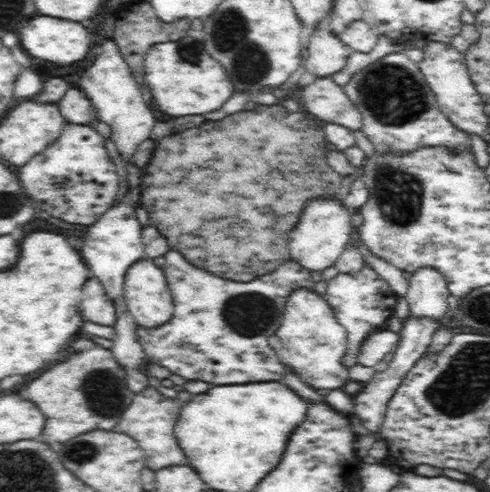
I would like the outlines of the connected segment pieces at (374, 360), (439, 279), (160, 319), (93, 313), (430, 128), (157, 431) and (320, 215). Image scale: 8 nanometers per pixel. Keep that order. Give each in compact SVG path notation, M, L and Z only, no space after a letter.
M390 329L372 334L361 346L357 356L357 364L372 367L386 358L396 348L400 335Z
M418 268L409 277L406 300L412 310L412 318L442 318L448 308L447 282L442 273L432 268Z
M142 257L141 260L130 266L125 274L124 298L127 309L141 328L158 328L170 320L173 313L173 298L168 283L162 270L150 257Z
M94 276L86 280L83 288L86 292L86 300L82 302L84 320L114 327L118 320L118 313L114 303L107 296L106 289Z
M401 50L391 52L352 74L341 88L360 111L361 130L380 153L411 151L432 145L471 147L468 134L455 128L440 110L436 95L427 86L420 67Z
M148 386L142 392L133 393L133 400L122 411L120 422L114 426L114 432L120 432L134 438L142 450L145 466L155 471L174 465L186 464L186 454L180 449L175 436L180 402L176 398L168 398L158 388Z
M341 197L308 202L298 220L297 227L289 234L287 243L290 257L314 271L334 265L346 244L351 242L350 234L356 230L355 210L342 203Z

